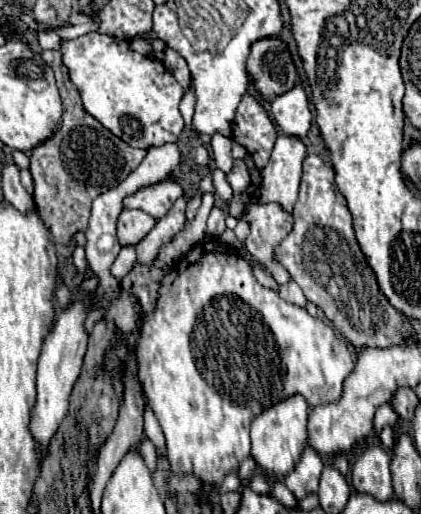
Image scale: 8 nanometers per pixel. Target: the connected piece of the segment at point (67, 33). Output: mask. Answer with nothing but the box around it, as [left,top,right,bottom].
[54,19,98,40]

